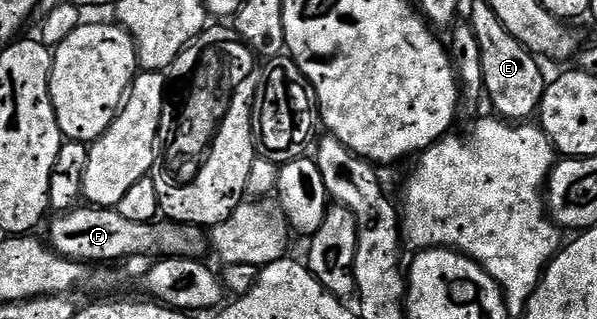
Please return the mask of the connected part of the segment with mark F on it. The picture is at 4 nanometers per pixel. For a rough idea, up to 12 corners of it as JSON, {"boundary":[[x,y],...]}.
{"boundary":[[118,208],[52,216],[49,244],[71,261],[206,258],[201,225],[133,223]]}

